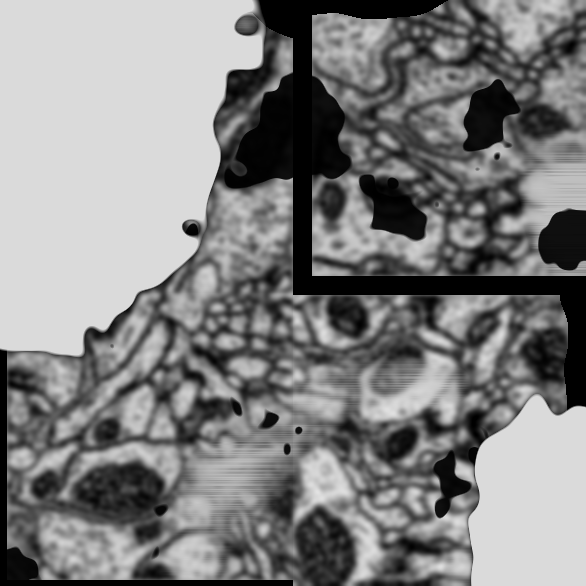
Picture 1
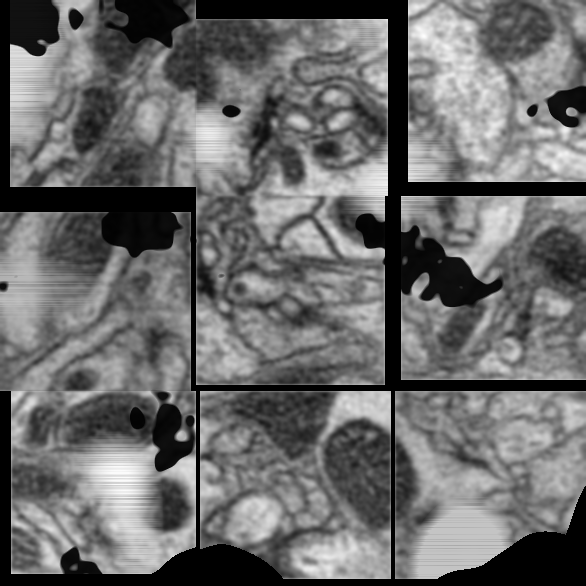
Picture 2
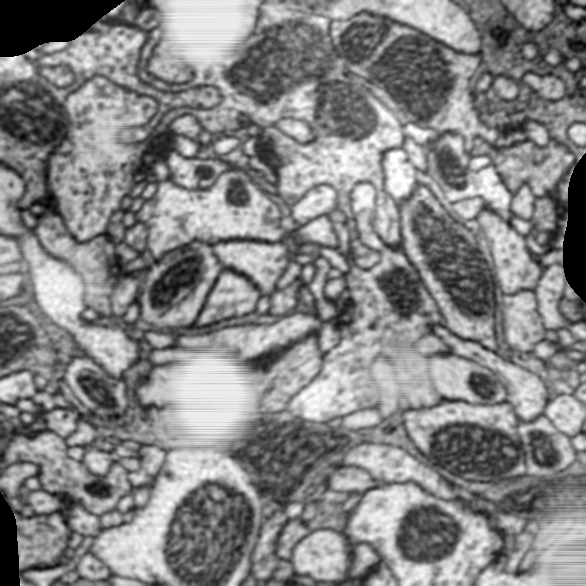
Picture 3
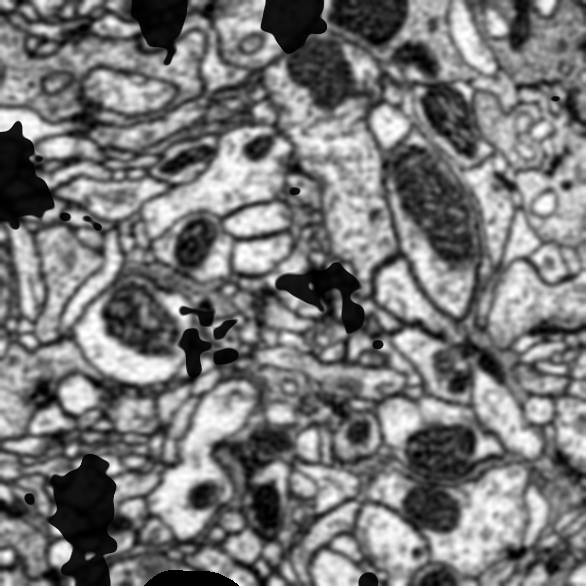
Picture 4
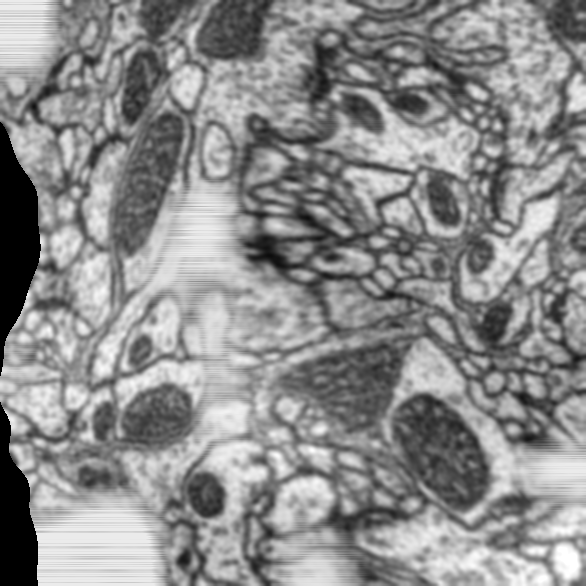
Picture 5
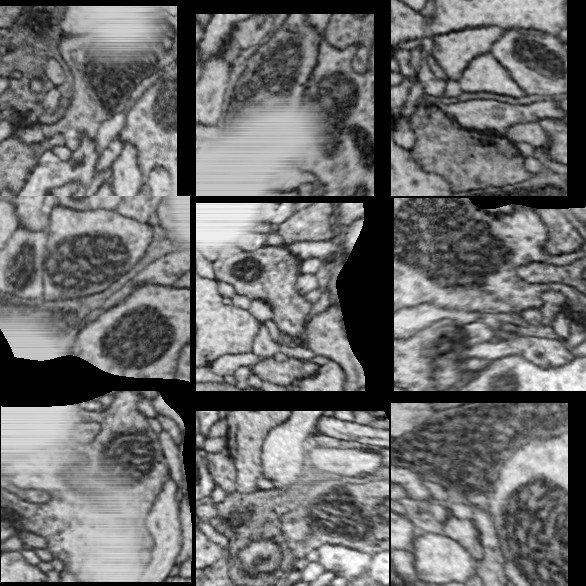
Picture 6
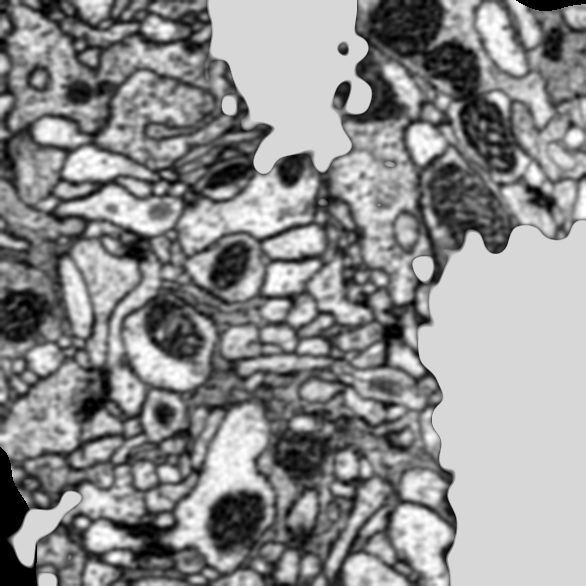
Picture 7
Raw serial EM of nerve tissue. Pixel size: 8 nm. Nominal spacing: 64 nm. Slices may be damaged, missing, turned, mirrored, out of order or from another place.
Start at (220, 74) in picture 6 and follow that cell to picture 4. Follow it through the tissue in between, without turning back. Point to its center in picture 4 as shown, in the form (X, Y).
(493, 195)

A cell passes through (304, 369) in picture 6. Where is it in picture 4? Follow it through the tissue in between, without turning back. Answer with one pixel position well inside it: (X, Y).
(149, 571)

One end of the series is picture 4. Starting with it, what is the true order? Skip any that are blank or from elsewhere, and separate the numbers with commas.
4, 7, 1, 5, 2, 3, 6

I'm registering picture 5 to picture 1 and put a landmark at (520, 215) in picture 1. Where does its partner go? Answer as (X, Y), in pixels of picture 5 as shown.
(545, 125)

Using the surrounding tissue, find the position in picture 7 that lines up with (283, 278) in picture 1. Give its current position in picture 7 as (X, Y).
(327, 220)

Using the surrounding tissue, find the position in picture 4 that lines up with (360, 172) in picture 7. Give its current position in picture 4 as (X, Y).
(331, 158)

